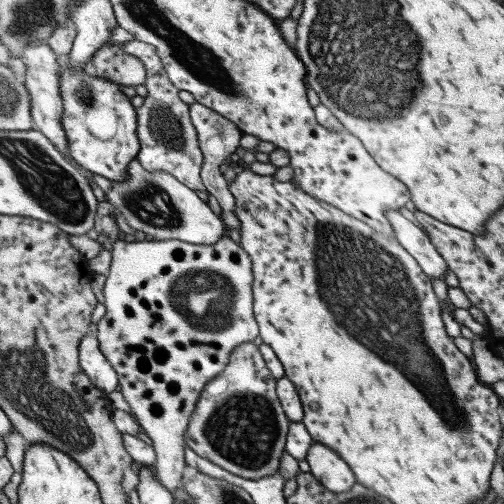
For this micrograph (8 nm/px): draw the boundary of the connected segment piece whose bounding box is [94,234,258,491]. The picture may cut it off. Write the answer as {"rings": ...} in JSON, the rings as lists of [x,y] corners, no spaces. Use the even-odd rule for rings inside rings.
{"rings":[[[225,234],[220,239],[217,239],[213,244],[189,244],[177,239],[167,239],[161,241],[142,241],[142,242],[124,242],[115,240],[115,242],[108,246],[111,260],[109,265],[109,272],[103,285],[103,304],[104,314],[101,318],[94,319],[95,326],[97,328],[96,339],[98,342],[99,350],[101,354],[105,356],[107,362],[113,367],[113,370],[117,373],[119,392],[121,396],[125,399],[125,402],[129,405],[130,413],[137,421],[140,426],[140,430],[145,432],[147,436],[151,439],[151,447],[155,452],[155,462],[151,469],[153,470],[154,477],[161,483],[163,488],[168,491],[175,490],[180,486],[182,480],[183,469],[187,466],[185,460],[183,459],[183,446],[185,446],[183,433],[185,433],[185,428],[189,424],[189,419],[191,412],[193,412],[193,407],[199,398],[200,392],[209,380],[215,378],[222,370],[223,367],[228,363],[228,358],[230,352],[241,343],[246,343],[255,336],[258,335],[258,326],[255,322],[253,311],[252,311],[252,272],[251,272],[251,259],[249,255],[240,247],[239,244],[233,242],[227,234]],[[177,280],[177,306],[187,306],[189,298],[195,296],[195,300],[200,304],[196,304],[193,310],[202,311],[207,310],[207,332],[201,332],[193,326],[189,326],[185,322],[185,318],[173,310],[173,306],[169,304],[169,298],[171,296],[171,286],[173,282]],[[211,300],[217,300],[217,306],[207,306],[207,302]]]}

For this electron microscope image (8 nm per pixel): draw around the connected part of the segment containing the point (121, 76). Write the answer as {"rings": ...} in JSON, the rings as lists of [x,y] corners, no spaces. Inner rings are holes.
{"rings":[[[102,44],[91,58],[95,76],[121,86],[139,86],[146,79],[143,63],[123,52],[121,44]]]}

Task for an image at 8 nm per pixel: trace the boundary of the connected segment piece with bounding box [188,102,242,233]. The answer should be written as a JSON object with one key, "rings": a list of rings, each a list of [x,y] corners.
{"rings":[[[193,102],[188,106],[188,115],[196,130],[198,147],[202,152],[200,180],[202,181],[204,190],[217,200],[222,212],[219,218],[223,222],[227,232],[229,230],[237,230],[240,233],[241,227],[239,227],[239,220],[232,213],[234,199],[227,189],[229,184],[228,174],[224,172],[223,166],[227,163],[229,156],[234,156],[234,150],[237,148],[242,132],[230,120],[227,120],[224,116],[217,114],[214,110],[198,102]]]}

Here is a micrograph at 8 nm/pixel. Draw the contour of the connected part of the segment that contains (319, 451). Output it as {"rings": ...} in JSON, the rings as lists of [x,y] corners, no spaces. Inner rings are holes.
{"rings":[[[312,442],[304,459],[308,462],[308,471],[328,491],[347,492],[356,482],[355,475],[345,461],[321,443]]]}

